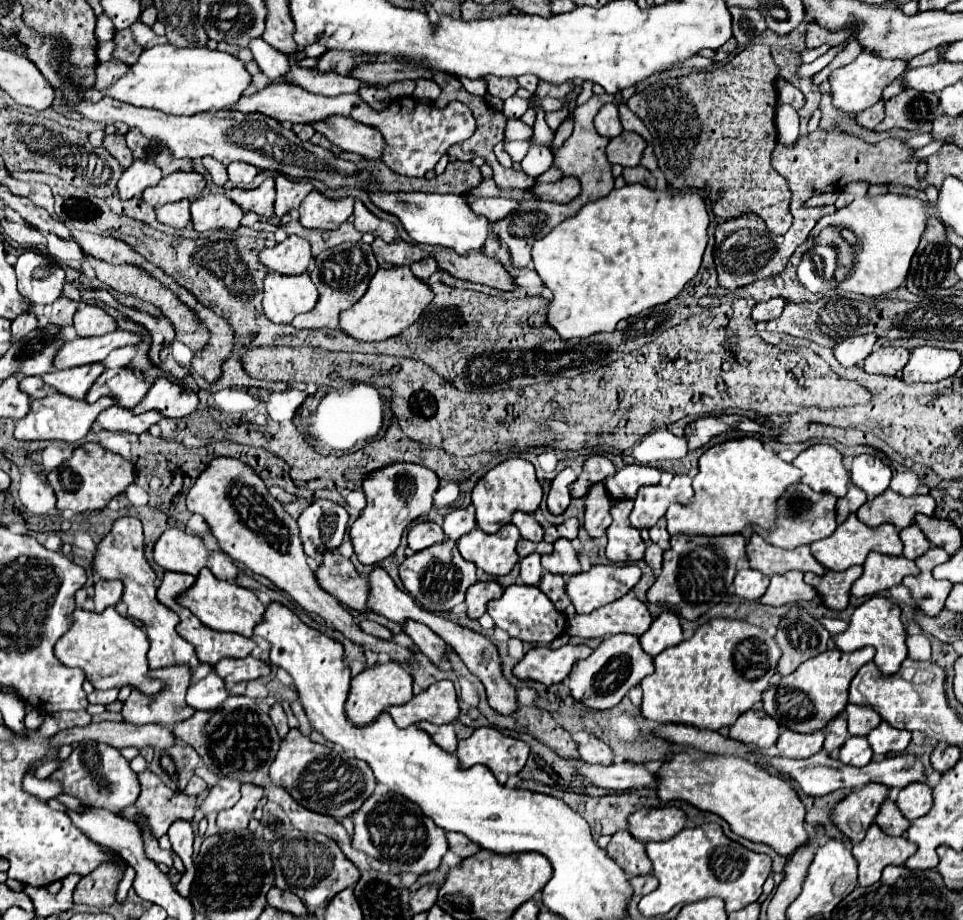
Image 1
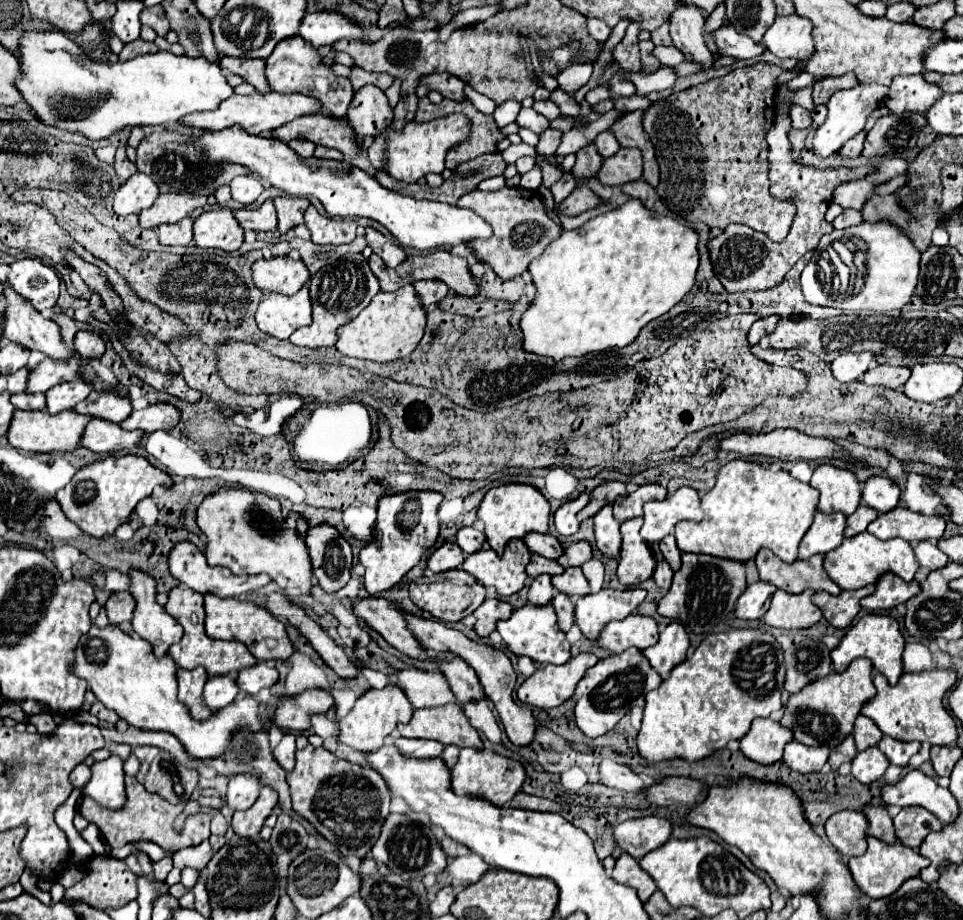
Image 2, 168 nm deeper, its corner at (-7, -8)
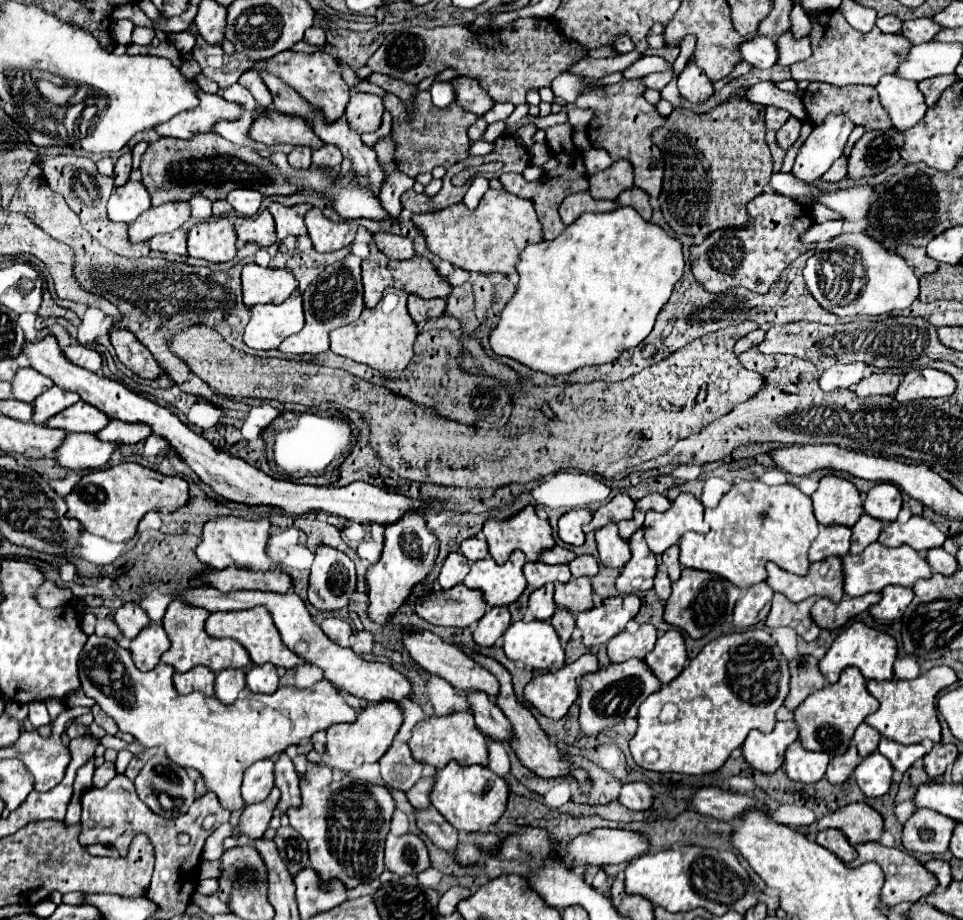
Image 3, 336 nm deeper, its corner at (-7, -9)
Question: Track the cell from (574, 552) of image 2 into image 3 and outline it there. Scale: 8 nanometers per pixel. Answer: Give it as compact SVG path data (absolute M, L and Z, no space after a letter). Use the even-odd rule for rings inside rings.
M578 556L570 562L572 576L594 576L598 572L598 560L594 556Z

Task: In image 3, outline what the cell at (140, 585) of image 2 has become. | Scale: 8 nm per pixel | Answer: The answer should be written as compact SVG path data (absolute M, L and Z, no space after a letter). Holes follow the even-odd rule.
M150 622L146 628L142 628L140 634L130 642L130 652L140 670L152 670L168 648L170 648L170 638L166 630L156 622Z

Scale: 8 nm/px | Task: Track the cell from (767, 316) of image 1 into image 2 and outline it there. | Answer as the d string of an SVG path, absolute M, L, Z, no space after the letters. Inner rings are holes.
M774 315L774 317L766 317L766 319L758 319L752 327L750 327L750 331L748 331L748 343L750 345L756 345L764 335L770 335L772 331L774 331L774 327L776 327L776 323L778 323L780 319Z

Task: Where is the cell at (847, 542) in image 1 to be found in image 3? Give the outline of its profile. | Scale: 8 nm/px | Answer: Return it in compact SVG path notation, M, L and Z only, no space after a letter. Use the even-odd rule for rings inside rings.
M872 542L864 552L860 554L846 554L842 560L842 572L844 572L844 592L848 596L862 596L868 592L882 592L888 584L900 584L900 586L914 586L920 578L930 578L932 570L924 556L920 556L914 548L908 544L902 544L898 548L886 548L880 542Z

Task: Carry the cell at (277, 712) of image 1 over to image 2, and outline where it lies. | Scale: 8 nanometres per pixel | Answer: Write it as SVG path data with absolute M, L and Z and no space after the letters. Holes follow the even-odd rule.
M286 733L280 741L280 745L274 749L274 757L282 765L282 769L286 769L286 771L294 769L294 751L296 751L296 739L294 739L294 735Z

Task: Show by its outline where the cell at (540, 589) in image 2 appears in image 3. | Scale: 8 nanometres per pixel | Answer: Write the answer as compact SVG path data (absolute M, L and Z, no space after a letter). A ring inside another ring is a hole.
M544 584L542 588L534 590L530 594L530 602L528 608L532 610L534 618L538 620L550 620L554 610L556 610L556 602L554 602L554 584Z

